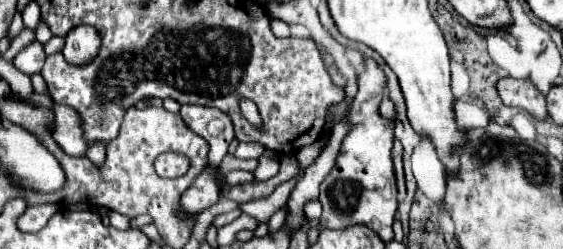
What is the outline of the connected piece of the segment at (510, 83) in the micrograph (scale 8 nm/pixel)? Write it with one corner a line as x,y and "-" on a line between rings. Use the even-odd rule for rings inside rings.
501,78
497,82
497,92
505,106
515,106
527,110
537,120
547,118
545,96
537,90
531,80
517,80
517,78

